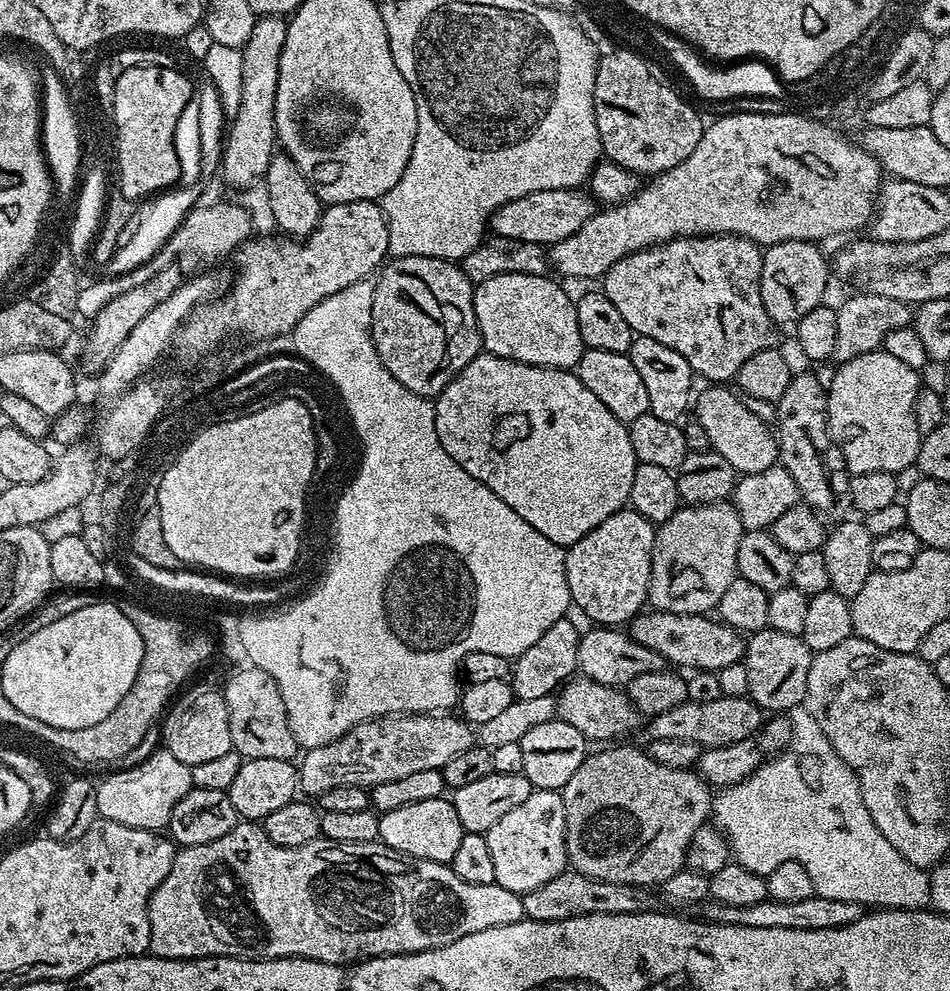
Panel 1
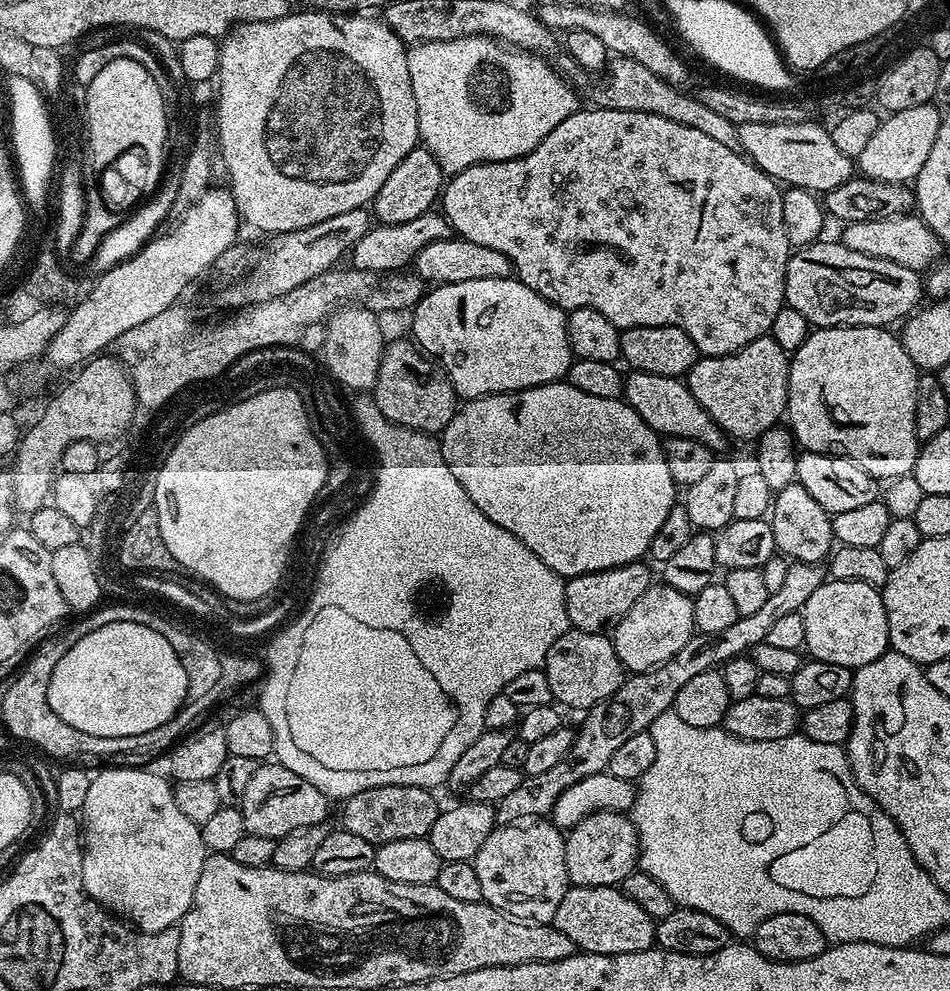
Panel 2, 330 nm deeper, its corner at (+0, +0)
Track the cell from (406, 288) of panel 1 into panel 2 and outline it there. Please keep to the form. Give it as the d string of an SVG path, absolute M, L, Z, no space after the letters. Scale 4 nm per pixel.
M408 338L385 343L376 386L370 395L392 424L429 434L443 432L458 407L456 391L447 376Z

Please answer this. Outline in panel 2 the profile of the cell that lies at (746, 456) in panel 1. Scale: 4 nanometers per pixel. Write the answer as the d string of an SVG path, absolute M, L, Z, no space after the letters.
M632 370L624 376L622 399L636 411L638 418L642 418L642 422L646 422L646 426L653 428L661 437L694 438L711 448L713 453L723 453L720 451L724 448L726 434L712 421L710 414L706 414L706 410L698 406L698 398L690 394L687 383L683 379Z

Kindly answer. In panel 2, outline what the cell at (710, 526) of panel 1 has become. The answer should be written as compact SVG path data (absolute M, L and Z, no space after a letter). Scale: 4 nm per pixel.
M656 582L630 606L630 614L626 614L611 633L612 645L629 673L649 672L651 668L662 666L690 642L696 632L692 602L693 597L674 590L669 584Z

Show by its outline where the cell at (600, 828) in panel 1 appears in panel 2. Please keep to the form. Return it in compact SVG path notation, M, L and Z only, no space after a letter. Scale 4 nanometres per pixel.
M596 812L567 833L564 849L566 850L566 874L569 885L620 886L631 872L637 871L640 859L640 835L632 824L631 815L622 812Z

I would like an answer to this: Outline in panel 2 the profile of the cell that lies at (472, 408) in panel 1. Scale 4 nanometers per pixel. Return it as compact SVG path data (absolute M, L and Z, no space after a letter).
M567 382L464 400L438 439L450 474L462 482L470 502L490 522L510 530L562 578L643 561L666 514L678 503L678 485L666 466L664 445L656 431L623 399L594 398Z

